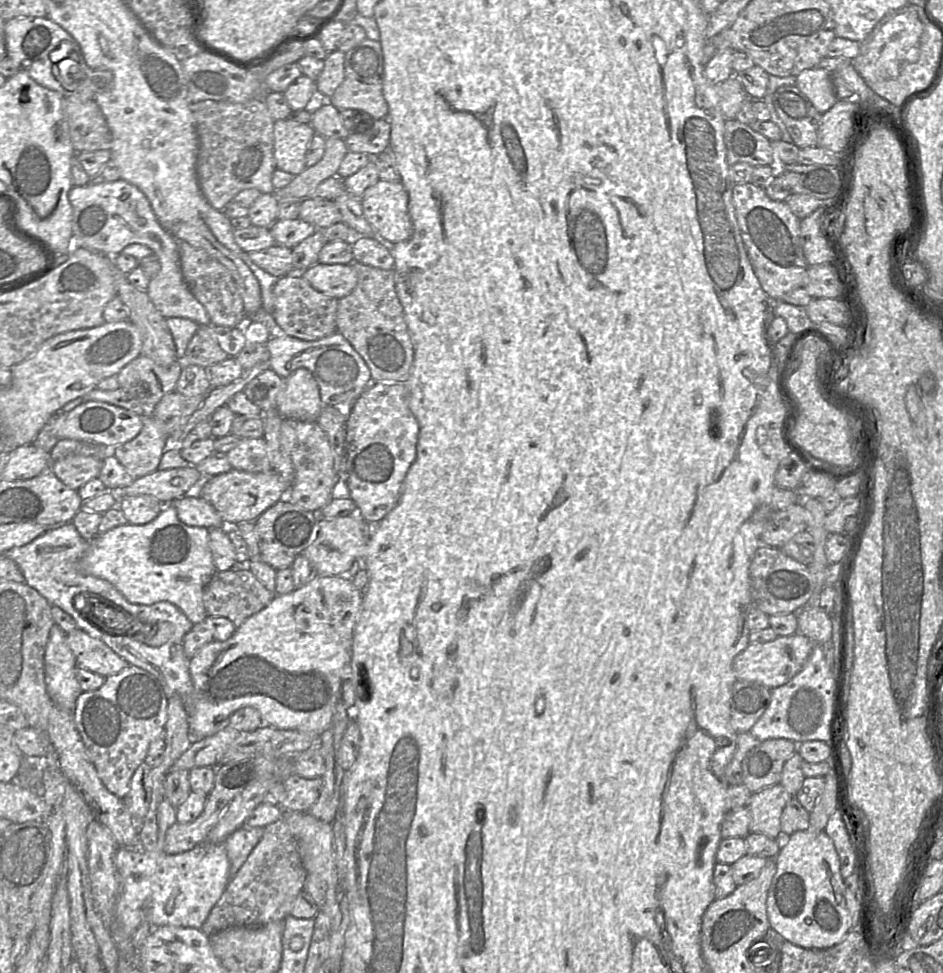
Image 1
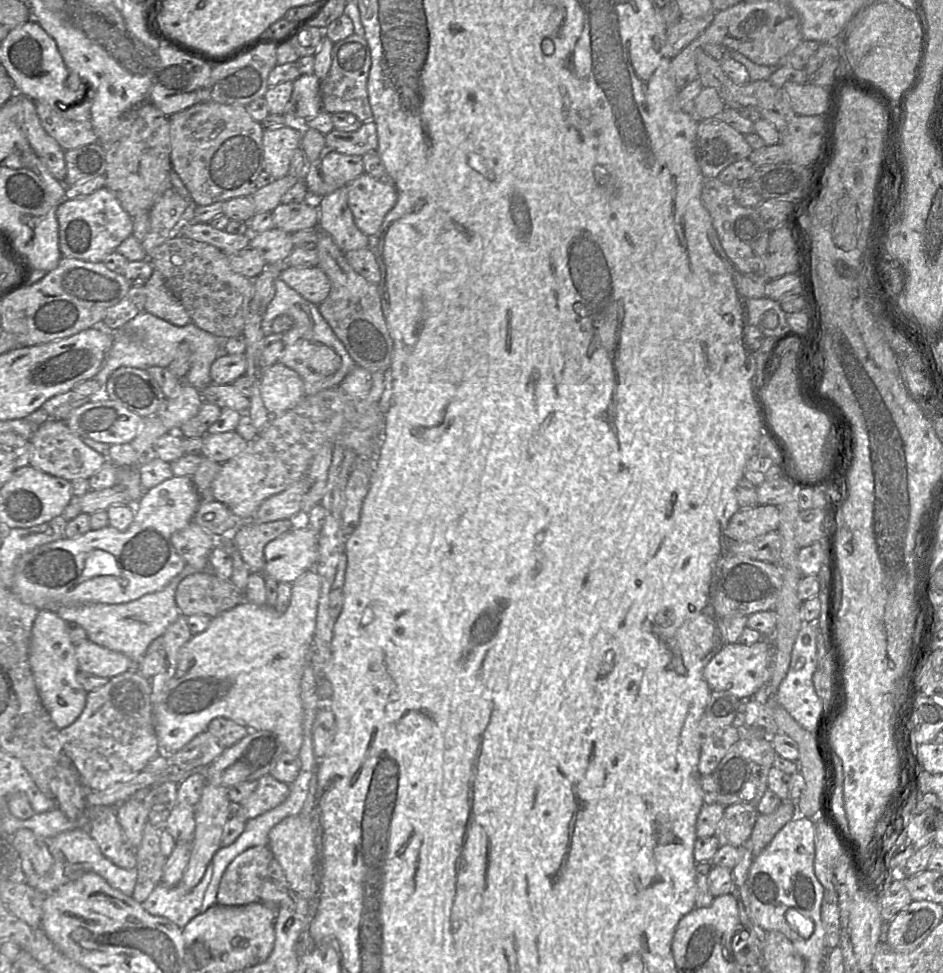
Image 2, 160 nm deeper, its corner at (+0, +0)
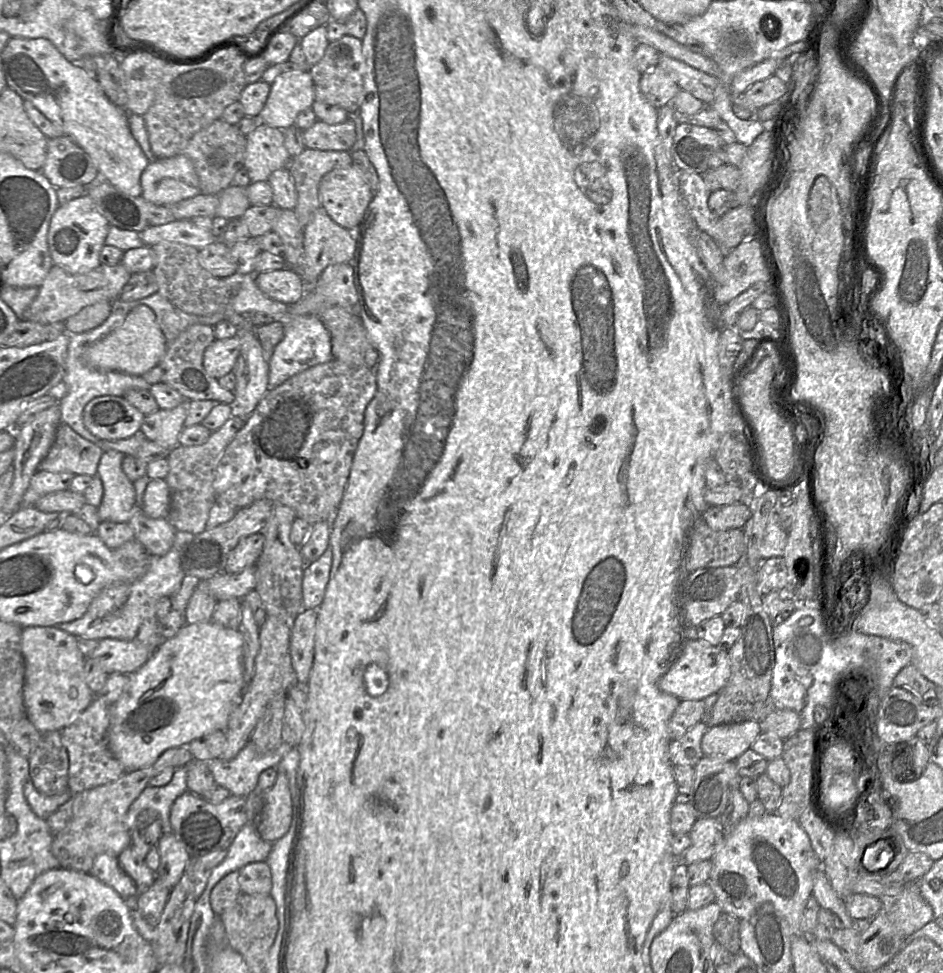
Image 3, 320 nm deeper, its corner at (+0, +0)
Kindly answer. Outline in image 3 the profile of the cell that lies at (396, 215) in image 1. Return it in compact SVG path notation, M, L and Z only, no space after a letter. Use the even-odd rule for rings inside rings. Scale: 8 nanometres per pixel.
M352 166L333 169L319 184L321 206L337 224L350 231L364 220L374 194L365 178Z

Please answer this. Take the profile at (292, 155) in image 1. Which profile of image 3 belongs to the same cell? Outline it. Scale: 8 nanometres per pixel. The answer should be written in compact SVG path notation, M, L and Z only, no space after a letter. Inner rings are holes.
M260 124L246 135L246 141L243 166L251 182L267 181L274 171L289 168L291 157L282 129Z

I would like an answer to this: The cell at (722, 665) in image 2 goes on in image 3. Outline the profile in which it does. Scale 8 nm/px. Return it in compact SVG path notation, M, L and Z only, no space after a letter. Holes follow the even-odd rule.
M687 627L687 630L682 630L683 635L677 642L678 656L658 682L661 691L675 696L680 701L703 700L717 694L730 677L728 650L699 639L695 628Z

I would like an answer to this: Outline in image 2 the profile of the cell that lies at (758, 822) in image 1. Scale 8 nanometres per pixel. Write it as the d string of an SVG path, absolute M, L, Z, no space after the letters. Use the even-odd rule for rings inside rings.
M738 803L725 807L714 835L720 846L743 845L750 838L758 815L757 804Z

